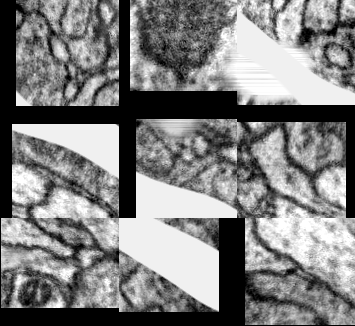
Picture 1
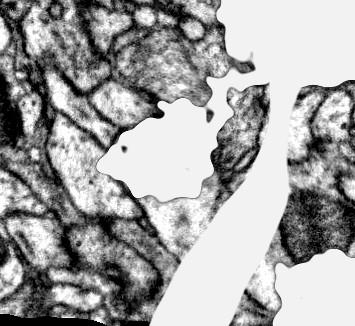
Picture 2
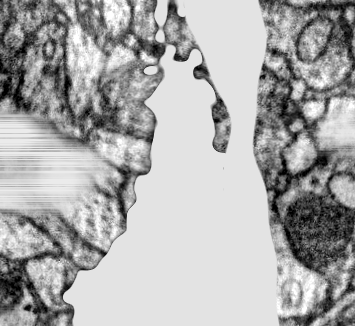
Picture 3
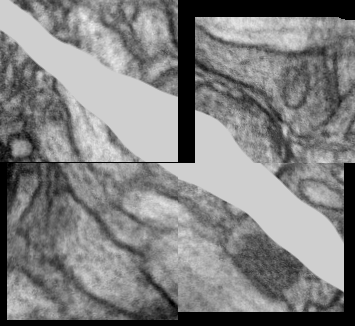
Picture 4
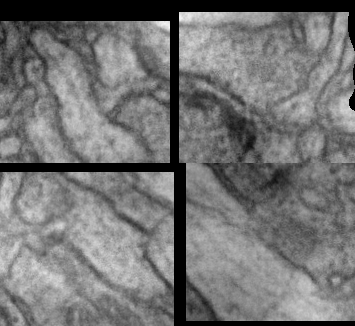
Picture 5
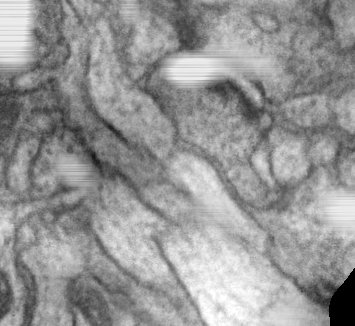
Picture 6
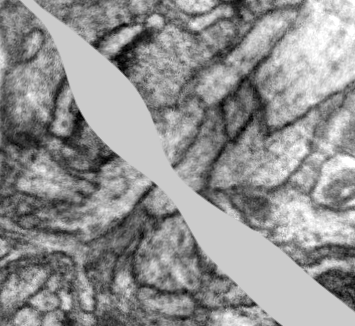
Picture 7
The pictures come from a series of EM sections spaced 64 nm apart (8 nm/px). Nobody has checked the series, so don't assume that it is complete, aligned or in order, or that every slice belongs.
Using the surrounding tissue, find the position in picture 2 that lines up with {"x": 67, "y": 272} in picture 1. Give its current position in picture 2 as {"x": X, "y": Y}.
{"x": 33, "y": 232}

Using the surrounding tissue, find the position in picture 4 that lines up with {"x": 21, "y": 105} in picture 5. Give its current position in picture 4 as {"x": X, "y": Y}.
{"x": 33, "y": 110}

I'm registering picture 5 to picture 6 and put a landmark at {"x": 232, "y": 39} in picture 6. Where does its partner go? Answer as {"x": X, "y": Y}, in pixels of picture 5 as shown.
{"x": 205, "y": 53}

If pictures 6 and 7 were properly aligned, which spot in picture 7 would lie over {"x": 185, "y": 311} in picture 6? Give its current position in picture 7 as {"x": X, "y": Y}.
{"x": 332, "y": 108}

